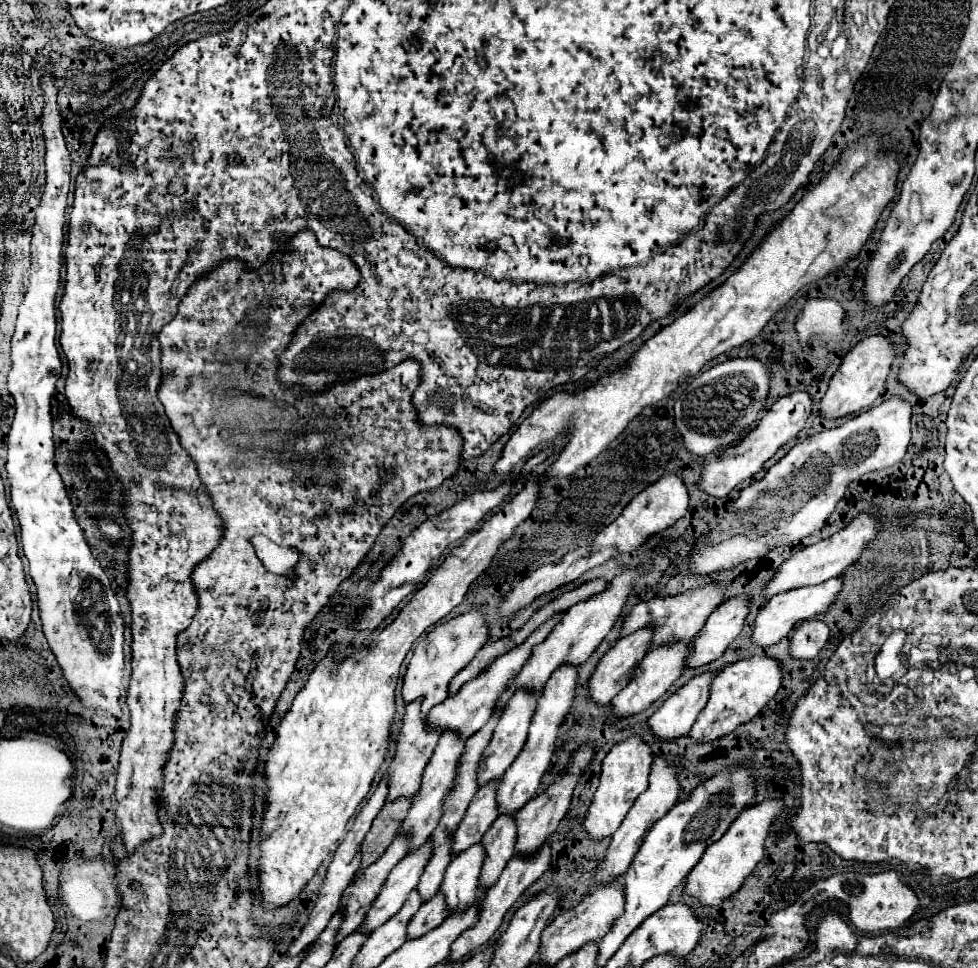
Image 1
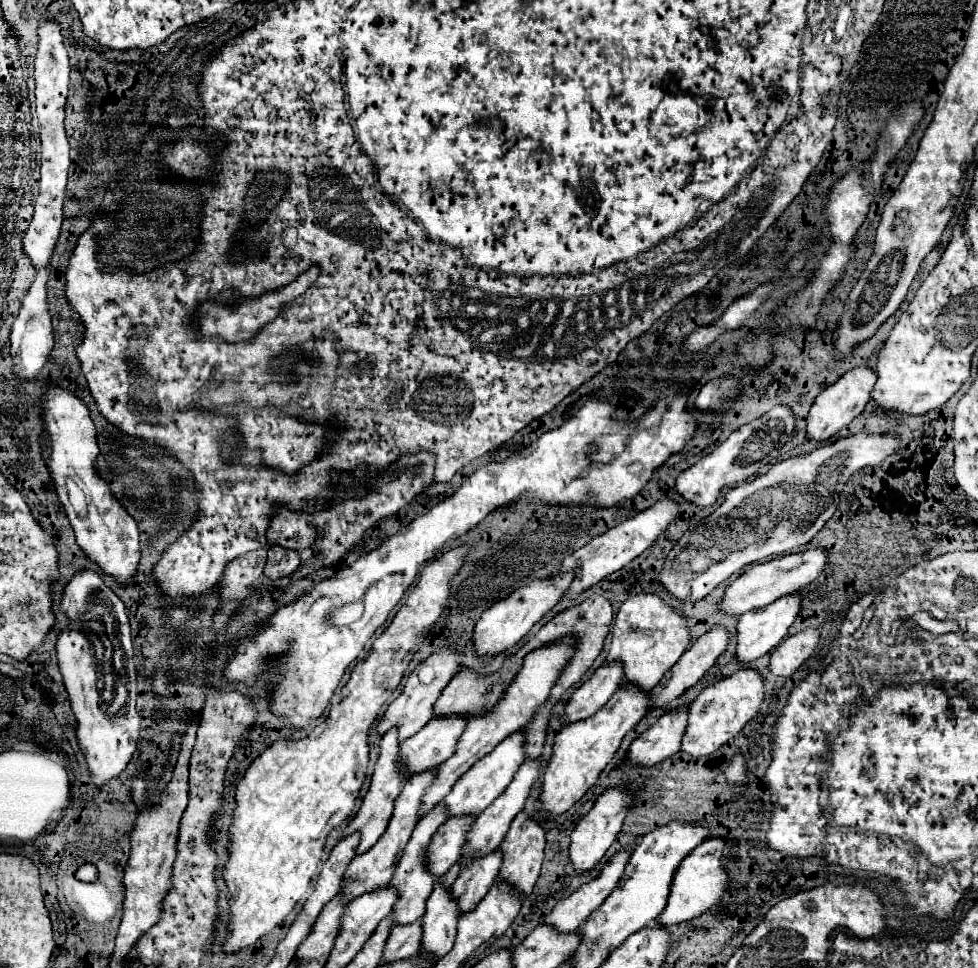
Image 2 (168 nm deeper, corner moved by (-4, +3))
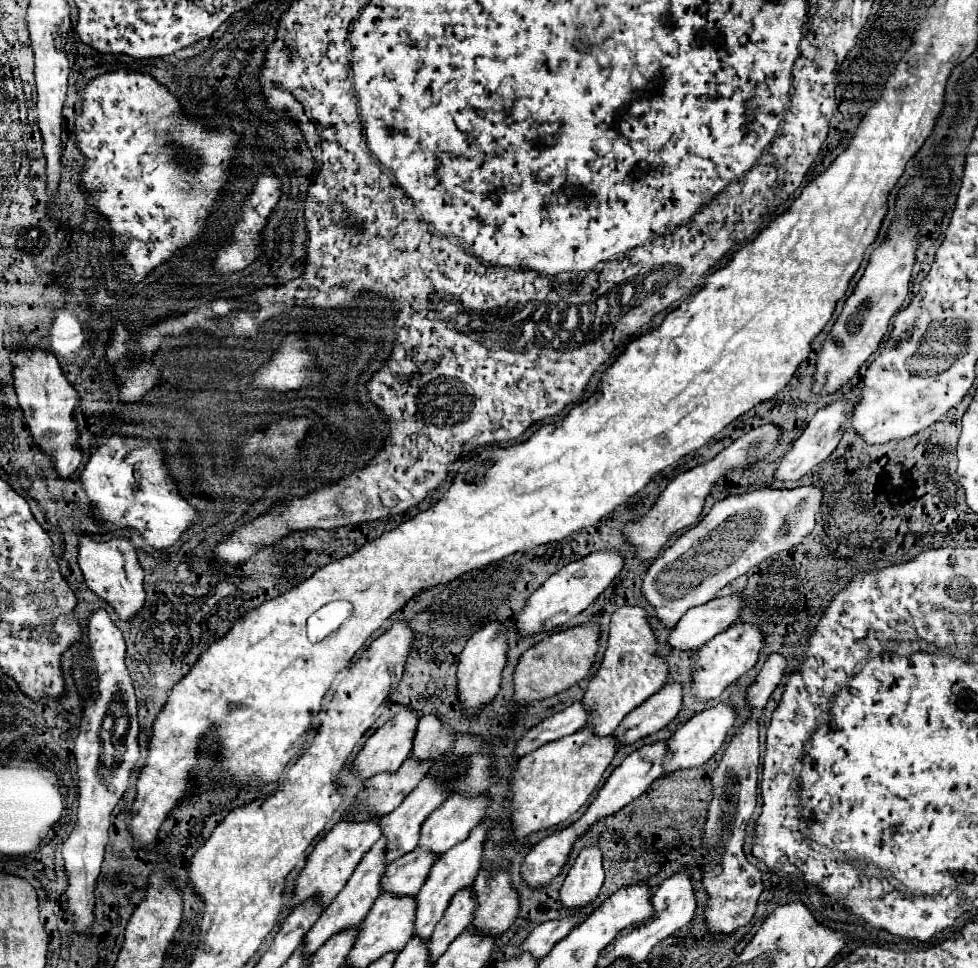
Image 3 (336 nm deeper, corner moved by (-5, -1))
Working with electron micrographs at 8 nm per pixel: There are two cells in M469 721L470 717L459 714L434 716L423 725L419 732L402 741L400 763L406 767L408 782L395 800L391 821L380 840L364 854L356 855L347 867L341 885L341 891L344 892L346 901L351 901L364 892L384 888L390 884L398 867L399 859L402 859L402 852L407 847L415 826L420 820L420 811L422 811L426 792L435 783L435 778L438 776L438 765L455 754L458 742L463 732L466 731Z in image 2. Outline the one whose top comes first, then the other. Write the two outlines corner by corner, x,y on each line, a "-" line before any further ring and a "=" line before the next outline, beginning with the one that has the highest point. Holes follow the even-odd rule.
459,714
434,716
419,732
402,741
400,763
406,767
406,775
410,778
451,758
469,721
470,717
=
435,765
433,768
423,769
423,772
416,773
408,779
403,791
399,793
399,797
395,800
391,821
380,840
364,854
356,855
349,867
347,867
341,885
341,891
344,892
346,901
351,901
364,892
373,891
376,888
384,888
384,886
390,884
398,867
399,859
402,859
402,852
407,847
415,826
420,820
420,811
422,811
426,792
435,783
437,776
438,765

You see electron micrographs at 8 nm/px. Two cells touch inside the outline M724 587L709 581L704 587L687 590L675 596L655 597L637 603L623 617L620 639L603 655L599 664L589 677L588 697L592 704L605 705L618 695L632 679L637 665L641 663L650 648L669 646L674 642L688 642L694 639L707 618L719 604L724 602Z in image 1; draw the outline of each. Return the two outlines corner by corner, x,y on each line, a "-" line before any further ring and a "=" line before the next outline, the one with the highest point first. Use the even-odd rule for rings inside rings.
709,581
704,587
687,590
687,592
675,594
675,596
655,597
649,601
643,600
623,617
620,637
623,638
645,627
651,627
650,648
669,646
674,642
691,641
701,631
709,615
717,609
719,604
724,602
724,590
722,585
=
651,627
618,639
603,655
589,677
588,697
592,704
605,705
632,679
637,665
650,650

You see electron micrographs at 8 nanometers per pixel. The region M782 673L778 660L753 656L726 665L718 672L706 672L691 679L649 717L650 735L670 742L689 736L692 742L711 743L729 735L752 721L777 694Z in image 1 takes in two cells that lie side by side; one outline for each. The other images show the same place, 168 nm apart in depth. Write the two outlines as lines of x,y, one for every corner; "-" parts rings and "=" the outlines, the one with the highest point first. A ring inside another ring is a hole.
753,656
726,665
718,670
710,685
710,697
699,713
688,736
692,742
711,743
729,735
748,721
752,721
777,694
782,673
778,660
767,656
=
706,672
691,679
649,717
650,735
670,742
688,736
710,697
710,685
718,672

